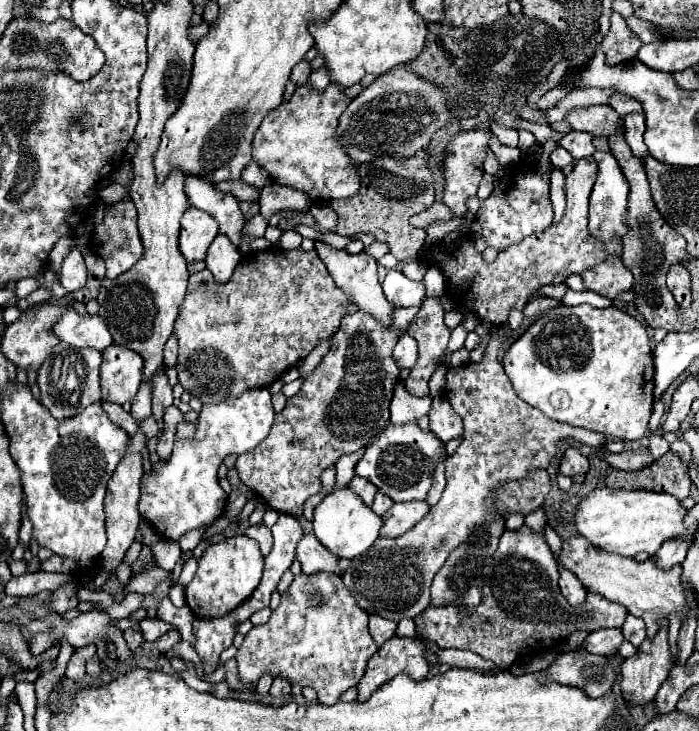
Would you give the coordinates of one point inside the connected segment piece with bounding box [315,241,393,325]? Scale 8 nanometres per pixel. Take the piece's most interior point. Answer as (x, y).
(357, 274)

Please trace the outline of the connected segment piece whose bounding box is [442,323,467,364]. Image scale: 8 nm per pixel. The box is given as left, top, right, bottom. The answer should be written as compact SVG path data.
M463 323L452 330L452 336L449 340L447 351L445 352L445 355L442 359L444 364L447 364L447 360L451 356L451 353L453 353L453 351L457 351L457 349L460 349L464 346L464 342L467 337L467 332L465 331L466 330L463 326Z

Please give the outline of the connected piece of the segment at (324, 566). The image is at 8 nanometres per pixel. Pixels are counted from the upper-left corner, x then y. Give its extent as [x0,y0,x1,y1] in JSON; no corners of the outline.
[297,535,341,575]

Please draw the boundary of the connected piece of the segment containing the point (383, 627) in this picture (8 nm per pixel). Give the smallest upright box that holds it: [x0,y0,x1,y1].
[369,615,397,645]

